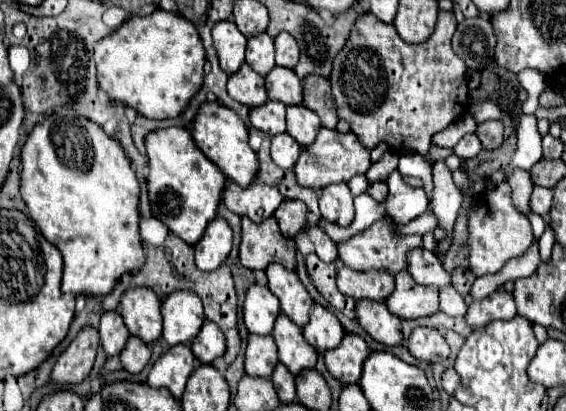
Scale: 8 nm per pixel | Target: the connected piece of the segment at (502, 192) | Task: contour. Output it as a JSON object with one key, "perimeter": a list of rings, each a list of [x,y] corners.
{"perimeter":[[[491,181],[485,183],[485,191],[467,211],[467,233],[469,265],[477,277],[497,273],[509,259],[523,255],[533,241],[533,231],[527,217],[513,205],[511,187],[507,183],[495,185]]]}

